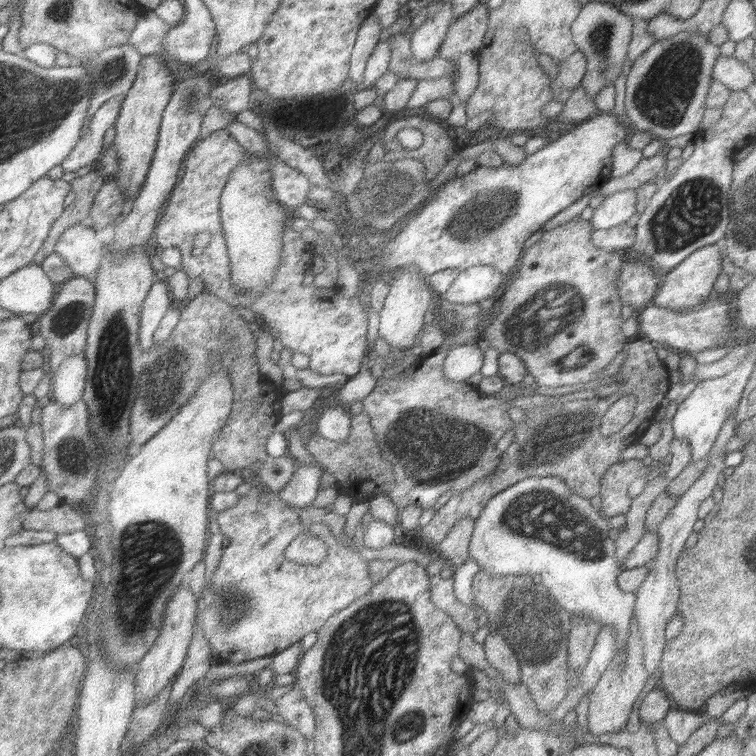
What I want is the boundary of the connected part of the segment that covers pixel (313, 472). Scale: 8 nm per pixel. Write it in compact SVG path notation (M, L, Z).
M299 464L293 480L283 492L279 492L279 496L291 506L309 508L321 490L323 472L325 468L321 464Z

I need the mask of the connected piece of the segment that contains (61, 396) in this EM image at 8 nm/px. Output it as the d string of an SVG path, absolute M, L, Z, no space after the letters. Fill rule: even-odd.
M85 354L73 356L63 362L57 376L53 376L53 400L71 408L85 398L89 378L89 362Z

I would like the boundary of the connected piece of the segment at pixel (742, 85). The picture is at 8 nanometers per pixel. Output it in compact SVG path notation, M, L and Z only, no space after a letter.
M719 56L711 78L715 82L721 82L729 92L745 92L745 88L753 84L753 72L743 68L741 62L733 60L733 56Z

